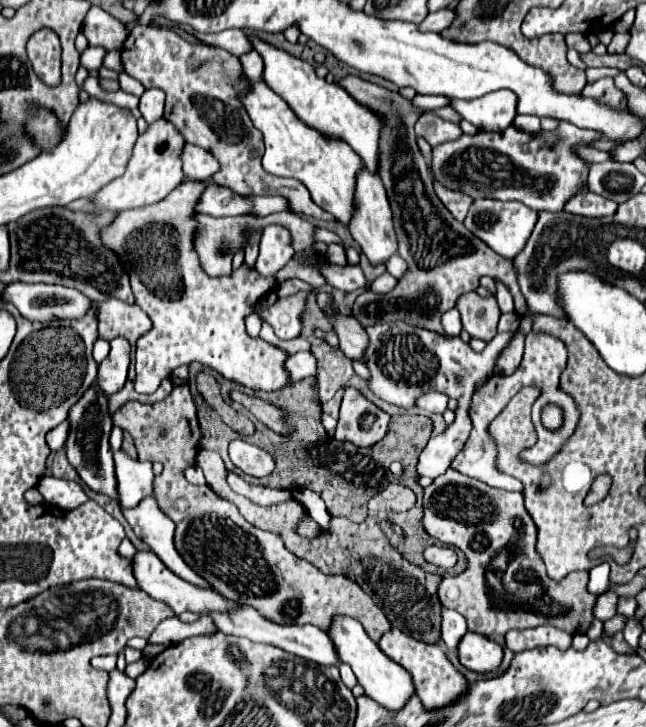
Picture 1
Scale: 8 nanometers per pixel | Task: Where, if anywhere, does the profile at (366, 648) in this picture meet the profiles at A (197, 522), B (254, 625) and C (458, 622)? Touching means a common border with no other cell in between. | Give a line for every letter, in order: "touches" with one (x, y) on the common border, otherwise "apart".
A: touches (354, 619)
B: touches (332, 645)
C: apart

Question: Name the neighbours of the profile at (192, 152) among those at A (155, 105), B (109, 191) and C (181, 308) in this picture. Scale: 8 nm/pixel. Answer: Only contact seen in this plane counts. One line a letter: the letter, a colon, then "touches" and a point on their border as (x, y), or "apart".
A: apart
B: touches (181, 162)
C: touches (195, 179)

